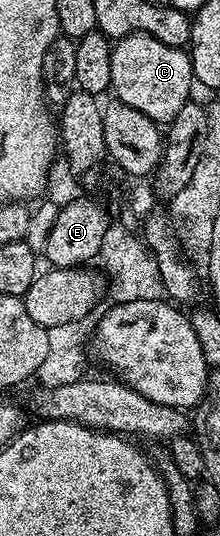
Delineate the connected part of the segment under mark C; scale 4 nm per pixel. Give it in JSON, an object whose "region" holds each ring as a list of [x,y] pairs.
{"region":[[[128,35],[112,44],[111,91],[120,102],[139,109],[151,117],[158,125],[168,125],[185,103],[190,102],[189,90],[195,87],[193,60],[188,50],[163,45],[150,35]]]}

